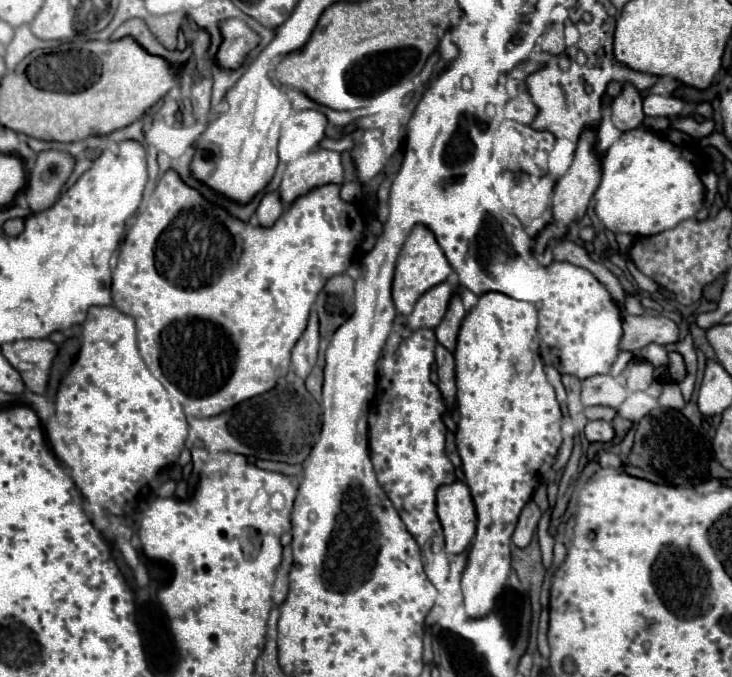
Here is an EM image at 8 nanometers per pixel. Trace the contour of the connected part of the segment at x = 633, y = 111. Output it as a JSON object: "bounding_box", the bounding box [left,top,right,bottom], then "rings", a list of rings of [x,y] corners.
{"bounding_box":[611,84,645,132],"rings":[[[625,84],[621,96],[615,98],[611,106],[611,120],[621,132],[629,132],[643,126],[645,116],[641,108],[641,96],[631,84]]]}

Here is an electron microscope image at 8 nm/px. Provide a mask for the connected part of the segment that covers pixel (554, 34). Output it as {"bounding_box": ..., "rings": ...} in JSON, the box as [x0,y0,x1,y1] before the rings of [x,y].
{"bounding_box":[543,26,565,54],"rings":[[[557,26],[547,34],[545,42],[543,42],[543,48],[549,52],[549,54],[559,54],[565,50],[565,40],[563,40],[563,34],[561,30],[557,30]]]}

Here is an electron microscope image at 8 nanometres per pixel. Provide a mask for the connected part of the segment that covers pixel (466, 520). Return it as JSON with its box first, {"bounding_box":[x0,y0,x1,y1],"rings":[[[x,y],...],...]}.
{"bounding_box":[437,484,475,554],"rings":[[[443,484],[437,490],[437,516],[443,526],[445,550],[449,554],[463,552],[475,536],[475,508],[467,484]]]}

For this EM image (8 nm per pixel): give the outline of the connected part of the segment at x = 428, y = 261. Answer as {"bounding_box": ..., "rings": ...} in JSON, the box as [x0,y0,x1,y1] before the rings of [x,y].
{"bounding_box":[393,226,453,316],"rings":[[[415,226],[407,238],[407,242],[401,248],[401,254],[397,258],[397,266],[395,266],[395,278],[393,278],[393,304],[397,308],[399,314],[407,316],[411,312],[411,308],[415,306],[415,300],[419,300],[419,296],[423,292],[427,292],[427,288],[445,282],[447,276],[453,272],[451,264],[447,262],[443,250],[439,248],[435,236],[425,228],[425,226]]]}

